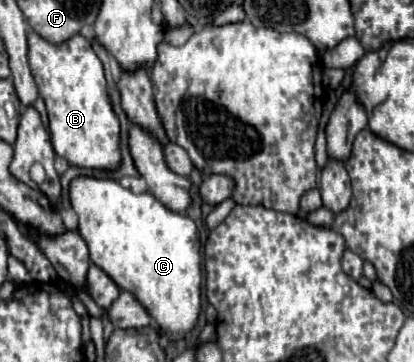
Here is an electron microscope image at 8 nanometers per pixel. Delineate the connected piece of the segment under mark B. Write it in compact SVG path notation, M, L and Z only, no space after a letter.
M30 29L28 61L36 77L40 97L44 99L48 109L50 135L56 155L66 159L74 167L106 171L120 169L120 121L112 109L102 63L96 57L90 41L74 35L72 39L56 47Z

